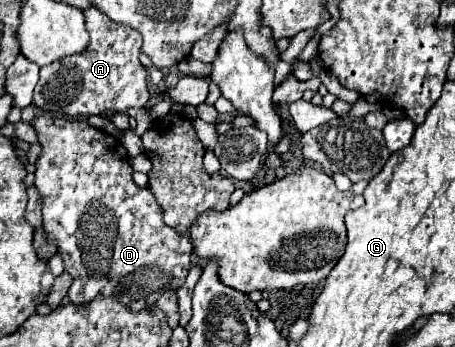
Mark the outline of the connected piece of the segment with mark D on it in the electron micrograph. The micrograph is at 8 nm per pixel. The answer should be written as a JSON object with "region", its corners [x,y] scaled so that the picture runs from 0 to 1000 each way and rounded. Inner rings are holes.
{"region":[[[88,331],[75,337],[70,366],[92,418],[75,533],[97,591],[97,666],[105,700],[123,700],[141,775],[158,798],[154,867],[189,879],[211,856],[255,856],[290,902],[303,902],[330,890],[360,839],[391,833],[418,781],[422,695],[356,637],[356,597],[325,545],[299,539],[273,418],[255,395],[198,366],[185,343]]]}

